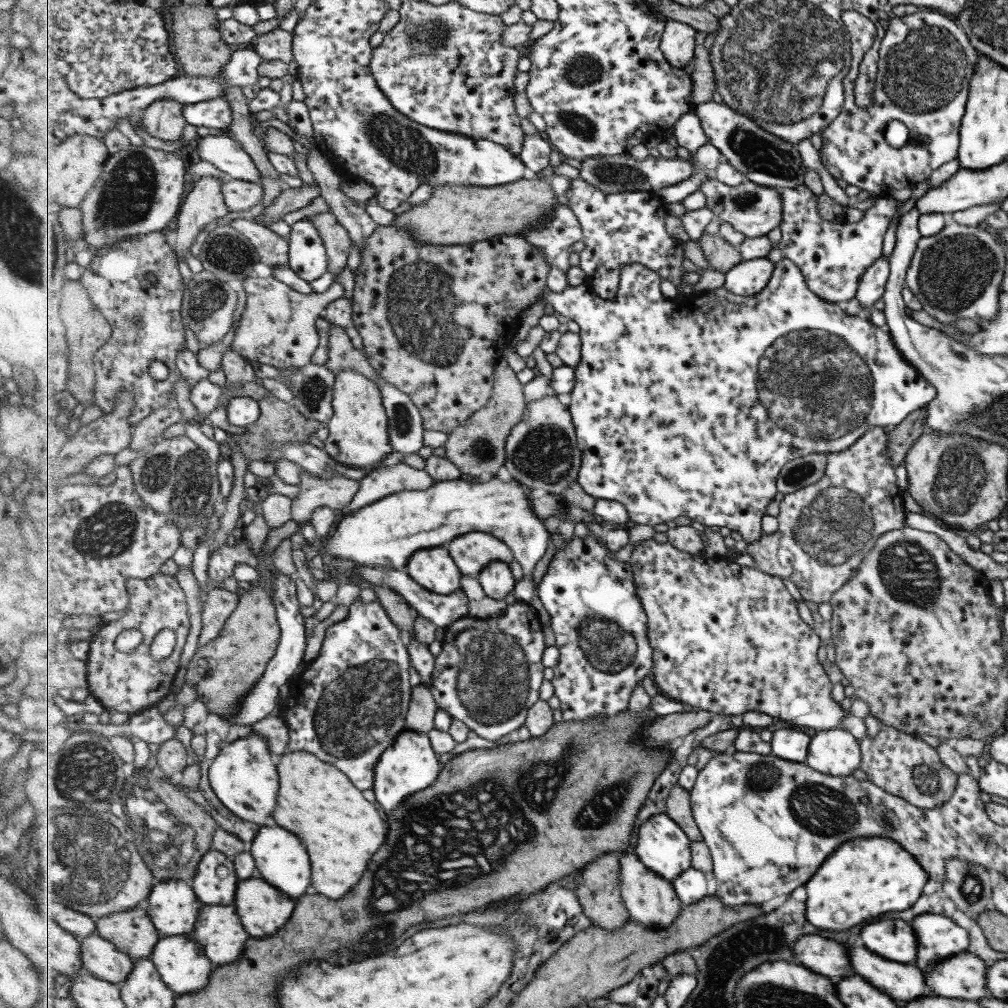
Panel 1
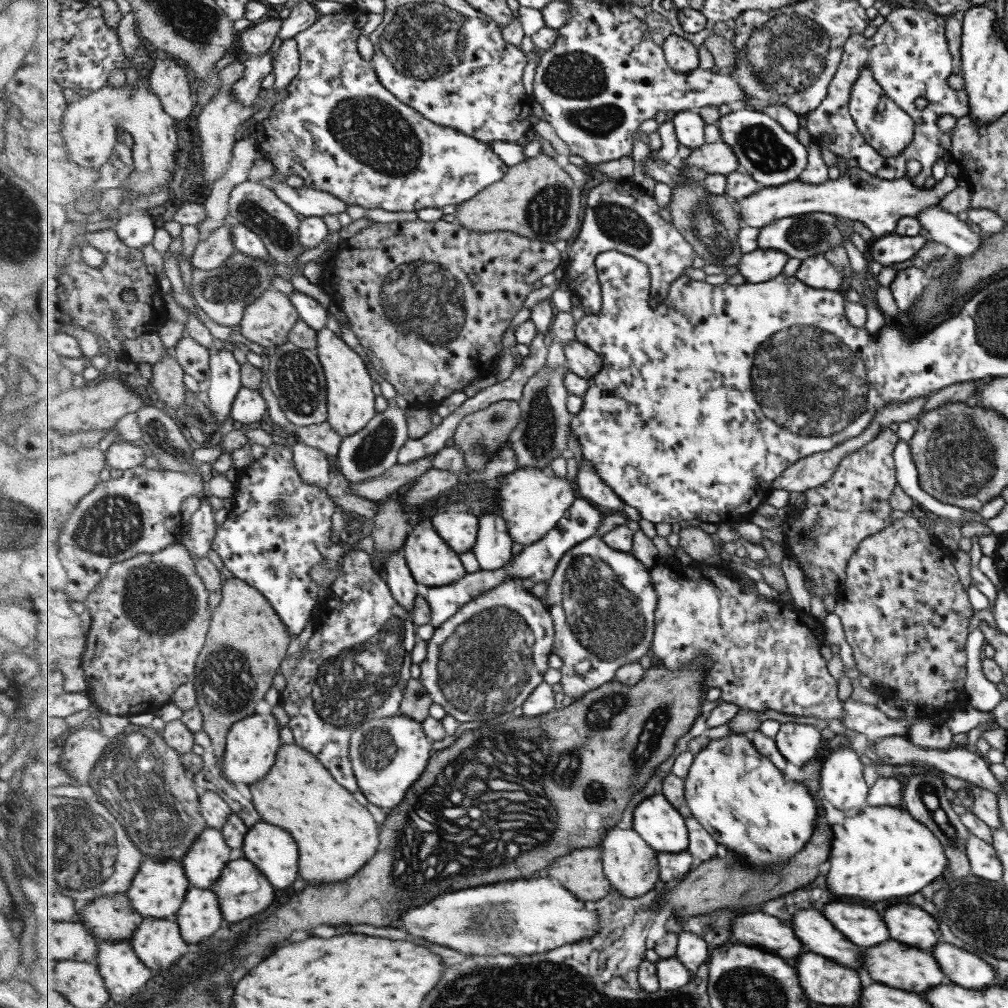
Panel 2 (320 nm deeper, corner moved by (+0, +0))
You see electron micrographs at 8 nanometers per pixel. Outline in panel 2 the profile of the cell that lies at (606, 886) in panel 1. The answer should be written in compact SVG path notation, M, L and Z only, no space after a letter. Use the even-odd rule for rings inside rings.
M602 847L572 850L548 866L548 876L582 901L596 903L609 896L614 888L604 871Z

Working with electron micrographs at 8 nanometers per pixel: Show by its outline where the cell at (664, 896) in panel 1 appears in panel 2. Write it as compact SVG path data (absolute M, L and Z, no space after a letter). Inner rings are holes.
M613 827L604 838L604 871L611 884L629 898L645 896L662 880L658 852L635 829Z

